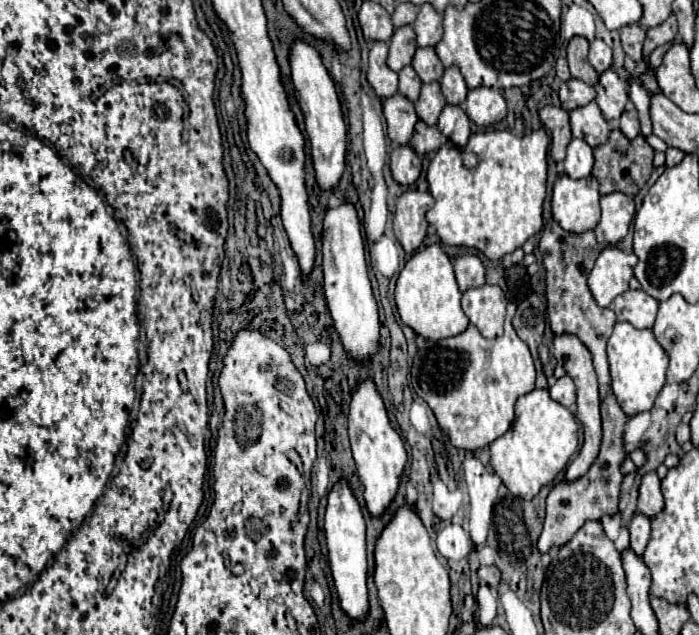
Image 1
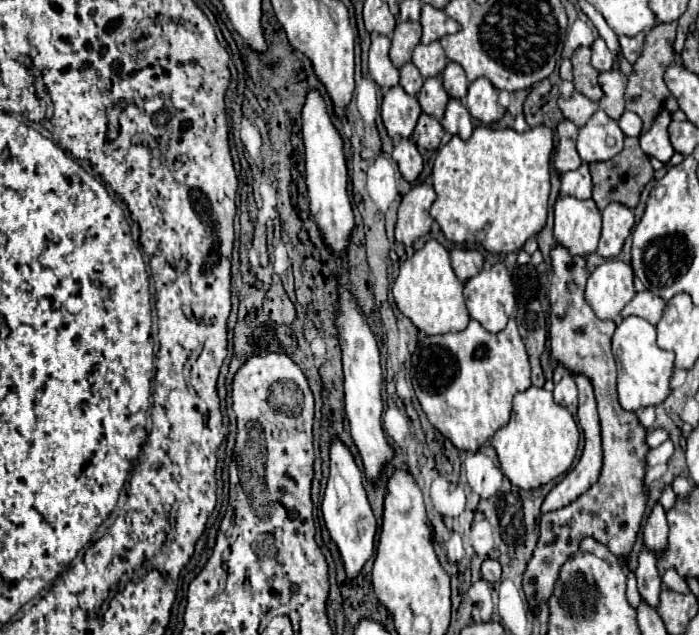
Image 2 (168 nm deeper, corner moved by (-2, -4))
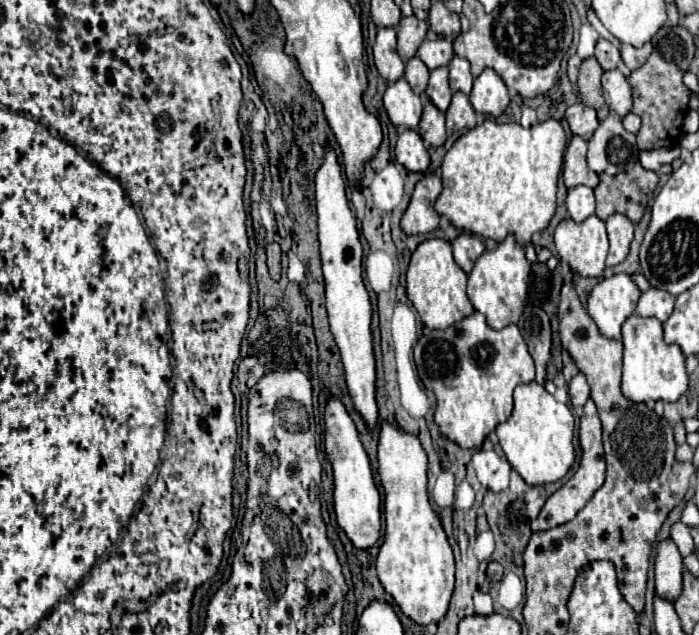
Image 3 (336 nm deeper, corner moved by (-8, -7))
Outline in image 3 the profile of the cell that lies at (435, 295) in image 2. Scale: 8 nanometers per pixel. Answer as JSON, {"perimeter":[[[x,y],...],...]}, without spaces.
{"perimeter":[[[427,238],[417,250],[411,254],[411,262],[407,268],[407,296],[417,308],[421,322],[431,328],[449,328],[451,324],[471,316],[475,310],[467,298],[467,274],[455,264],[451,244],[443,238]]]}

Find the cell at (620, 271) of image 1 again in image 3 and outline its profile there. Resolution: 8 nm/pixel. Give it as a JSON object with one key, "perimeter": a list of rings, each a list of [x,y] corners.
{"perimeter":[[[615,274],[599,282],[591,296],[587,312],[595,320],[601,336],[621,340],[621,324],[635,312],[641,292],[627,274]]]}

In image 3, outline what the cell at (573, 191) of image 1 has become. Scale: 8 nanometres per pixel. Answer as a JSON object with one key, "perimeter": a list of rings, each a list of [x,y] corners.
{"perimeter":[[[589,216],[583,224],[563,220],[555,230],[555,248],[575,274],[585,278],[601,276],[609,248],[605,222],[597,216]]]}

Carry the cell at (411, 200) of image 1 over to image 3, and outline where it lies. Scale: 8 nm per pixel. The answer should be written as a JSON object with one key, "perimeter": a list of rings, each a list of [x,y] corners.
{"perimeter":[[[433,172],[423,174],[415,184],[411,202],[401,218],[405,234],[427,234],[439,226],[439,214],[435,212],[435,200],[441,192],[441,178]]]}

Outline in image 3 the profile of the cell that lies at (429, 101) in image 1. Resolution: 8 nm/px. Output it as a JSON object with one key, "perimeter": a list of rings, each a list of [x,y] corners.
{"perimeter":[[[441,66],[441,68],[435,68],[431,72],[431,78],[429,78],[429,86],[427,86],[427,98],[441,110],[445,112],[451,104],[451,90],[449,90],[449,68],[447,66]]]}

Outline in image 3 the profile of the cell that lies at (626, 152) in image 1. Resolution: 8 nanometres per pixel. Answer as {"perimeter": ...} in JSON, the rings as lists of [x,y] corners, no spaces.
{"perimeter":[[[635,164],[631,172],[621,172],[619,176],[599,176],[599,186],[595,188],[597,198],[597,216],[607,220],[611,214],[619,212],[637,224],[643,214],[649,198],[655,192],[659,176],[651,170],[643,170],[641,164]]]}

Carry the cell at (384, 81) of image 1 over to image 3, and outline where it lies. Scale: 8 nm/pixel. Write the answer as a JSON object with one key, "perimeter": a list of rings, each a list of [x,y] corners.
{"perimeter":[[[379,28],[377,40],[373,44],[373,56],[379,74],[387,82],[397,82],[399,78],[403,78],[405,64],[397,54],[397,38],[393,28]]]}

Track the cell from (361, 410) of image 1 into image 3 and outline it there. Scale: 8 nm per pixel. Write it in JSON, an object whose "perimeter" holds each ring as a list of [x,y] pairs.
{"perimeter":[[[331,148],[325,152],[323,166],[317,170],[315,178],[315,194],[317,194],[317,214],[319,214],[319,244],[321,244],[321,264],[325,276],[325,292],[327,292],[327,312],[333,338],[339,346],[341,360],[345,366],[347,388],[353,398],[357,412],[367,422],[369,430],[377,424],[377,402],[375,402],[375,358],[373,358],[373,338],[371,338],[371,300],[369,292],[363,284],[363,248],[359,242],[357,220],[349,208],[345,196],[345,180],[341,174],[341,166]]]}

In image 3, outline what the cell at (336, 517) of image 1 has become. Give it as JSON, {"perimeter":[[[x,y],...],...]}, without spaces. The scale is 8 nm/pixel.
{"perimeter":[[[331,396],[325,408],[325,454],[335,474],[335,514],[337,524],[345,530],[355,548],[371,548],[379,540],[381,530],[381,500],[373,482],[369,456],[359,440],[355,422],[347,414],[343,402]]]}

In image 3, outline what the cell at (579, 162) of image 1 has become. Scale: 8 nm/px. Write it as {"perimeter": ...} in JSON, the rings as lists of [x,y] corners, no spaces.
{"perimeter":[[[575,186],[567,194],[567,214],[575,222],[583,222],[595,212],[595,196],[593,190],[587,186]]]}

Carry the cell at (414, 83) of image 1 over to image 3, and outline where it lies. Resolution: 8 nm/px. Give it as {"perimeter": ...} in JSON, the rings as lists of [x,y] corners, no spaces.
{"perimeter":[[[413,56],[407,64],[405,64],[405,80],[411,84],[413,92],[417,96],[421,96],[427,88],[427,82],[429,82],[429,68],[421,62],[421,58]]]}

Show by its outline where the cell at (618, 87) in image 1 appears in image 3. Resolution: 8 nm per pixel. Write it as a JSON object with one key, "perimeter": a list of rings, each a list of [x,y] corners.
{"perimeter":[[[607,70],[603,74],[603,96],[607,106],[617,112],[619,116],[625,116],[631,112],[631,86],[621,70]]]}

